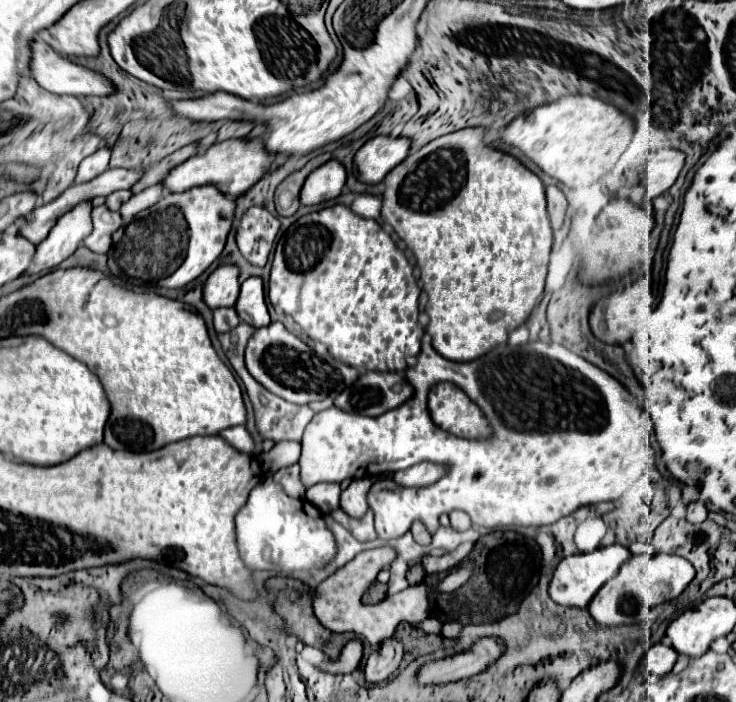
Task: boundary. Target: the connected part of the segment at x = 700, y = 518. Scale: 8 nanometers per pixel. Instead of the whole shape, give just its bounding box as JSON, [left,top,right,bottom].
[686,503,708,525]

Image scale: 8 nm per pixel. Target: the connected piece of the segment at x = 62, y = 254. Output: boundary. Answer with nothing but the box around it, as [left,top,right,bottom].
[22,201,92,275]

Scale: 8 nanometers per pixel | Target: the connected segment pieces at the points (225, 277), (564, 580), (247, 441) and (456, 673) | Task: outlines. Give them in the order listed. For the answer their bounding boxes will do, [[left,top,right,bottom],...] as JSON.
[[204,265,240,309],[550,543,632,607],[220,425,262,455],[420,639,502,683]]

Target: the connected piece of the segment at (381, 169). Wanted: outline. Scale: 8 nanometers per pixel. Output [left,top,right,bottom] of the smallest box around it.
[354,137,408,183]

